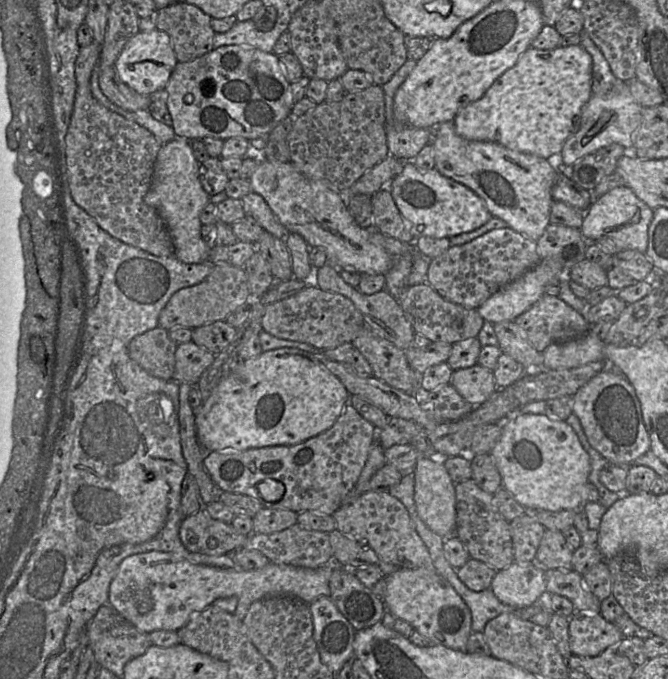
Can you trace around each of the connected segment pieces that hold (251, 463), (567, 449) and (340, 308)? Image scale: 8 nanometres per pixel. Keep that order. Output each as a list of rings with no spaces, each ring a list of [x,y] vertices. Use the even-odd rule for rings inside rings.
[[[351,395],[333,425],[304,442],[209,452],[203,460],[209,476],[220,491],[251,496],[263,507],[290,509],[296,513],[309,510],[333,514],[356,483],[373,442],[375,426],[352,406]],[[268,478],[282,482],[285,487],[278,501],[266,501],[257,490],[256,484]]]
[[[518,415],[503,426],[502,435],[491,456],[501,475],[501,487],[512,493],[524,508],[574,510],[588,503],[586,485],[589,482],[591,460],[576,432],[566,421],[551,420],[546,415]]]
[[[306,286],[293,296],[266,305],[261,320],[262,330],[271,335],[308,343],[321,350],[351,342],[364,324],[362,313],[349,298],[317,286]]]

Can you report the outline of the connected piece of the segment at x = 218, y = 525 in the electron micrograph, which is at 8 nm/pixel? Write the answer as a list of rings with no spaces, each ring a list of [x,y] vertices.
[[[199,510],[183,518],[179,538],[189,552],[222,555],[241,548],[247,534],[239,533],[230,523],[213,519],[205,510]]]

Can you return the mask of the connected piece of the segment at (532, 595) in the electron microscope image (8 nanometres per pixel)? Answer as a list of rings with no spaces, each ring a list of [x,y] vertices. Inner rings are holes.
[[[514,562],[496,573],[491,589],[502,603],[513,608],[525,608],[546,591],[545,571],[533,562]]]

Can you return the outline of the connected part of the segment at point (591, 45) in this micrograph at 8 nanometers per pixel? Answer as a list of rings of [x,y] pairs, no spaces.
[[[583,30],[580,34],[581,46],[591,55],[593,61],[592,70],[592,94],[596,96],[604,96],[618,82],[623,82],[617,79],[610,69],[610,66],[605,59],[601,50]]]

